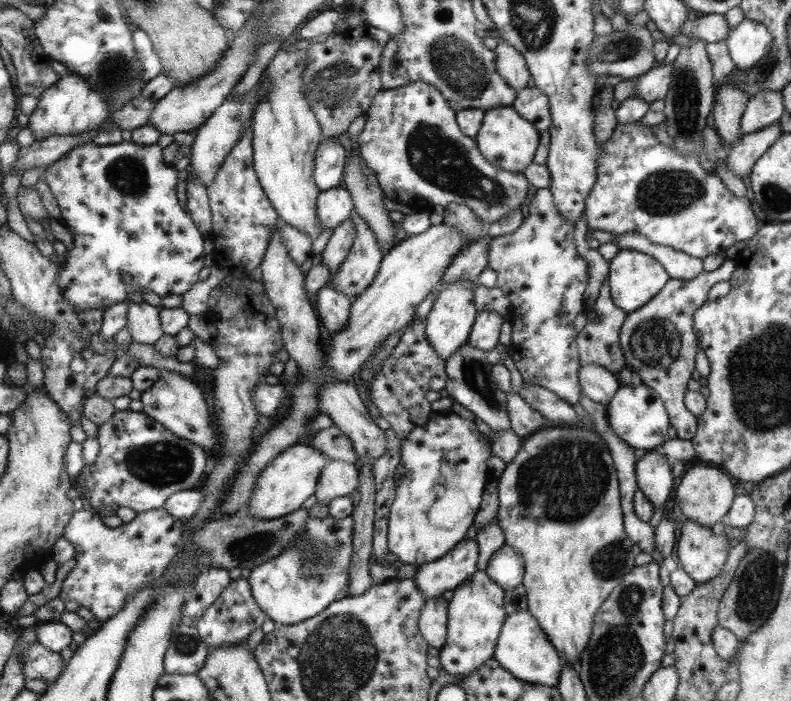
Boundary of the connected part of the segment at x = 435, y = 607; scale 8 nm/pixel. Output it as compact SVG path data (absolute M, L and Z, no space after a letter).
M442 595L426 600L419 618L419 630L432 648L441 649L446 644L449 618L450 602Z

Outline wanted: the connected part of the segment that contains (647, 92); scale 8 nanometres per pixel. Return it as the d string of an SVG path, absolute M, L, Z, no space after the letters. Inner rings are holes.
M663 64L659 68L653 67L639 78L635 77L633 96L644 99L648 104L664 99L674 80L675 72L676 67L672 67L672 64Z

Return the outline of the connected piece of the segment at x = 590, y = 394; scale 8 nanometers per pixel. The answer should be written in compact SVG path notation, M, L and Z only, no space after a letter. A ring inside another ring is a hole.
M590 363L579 367L579 385L586 397L599 405L608 405L621 387L618 375L600 364Z

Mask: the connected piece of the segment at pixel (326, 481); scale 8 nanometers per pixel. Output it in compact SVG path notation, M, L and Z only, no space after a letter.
M332 460L320 474L317 502L328 505L334 498L350 496L358 488L358 468L354 464Z

